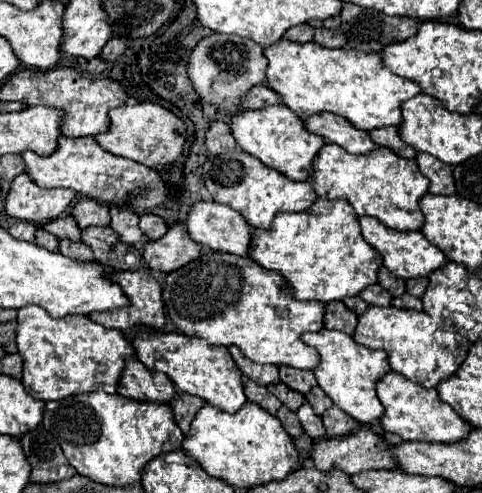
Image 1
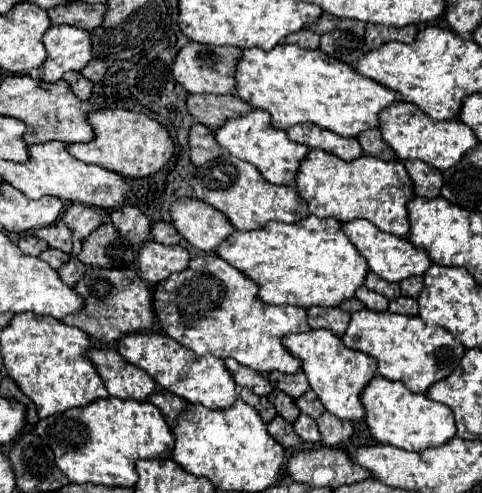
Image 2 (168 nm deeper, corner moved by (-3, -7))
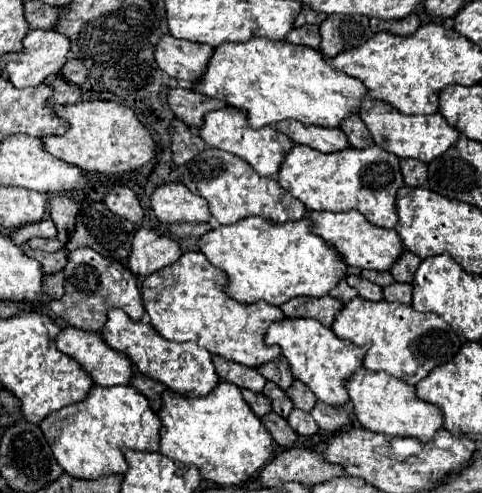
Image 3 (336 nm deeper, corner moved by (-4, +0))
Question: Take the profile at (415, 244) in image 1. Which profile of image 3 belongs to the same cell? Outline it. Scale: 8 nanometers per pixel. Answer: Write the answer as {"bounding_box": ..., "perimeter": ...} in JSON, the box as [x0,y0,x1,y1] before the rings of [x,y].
{"bounding_box":[309,211,405,271],"perimeter":[[[313,211],[309,213],[313,221],[313,231],[321,237],[325,237],[327,243],[335,245],[335,249],[341,253],[343,261],[353,267],[361,269],[375,269],[375,271],[389,271],[397,257],[405,253],[405,247],[401,245],[395,229],[385,229],[371,225],[361,213],[357,211],[343,211],[343,213],[331,213],[331,211]]]}

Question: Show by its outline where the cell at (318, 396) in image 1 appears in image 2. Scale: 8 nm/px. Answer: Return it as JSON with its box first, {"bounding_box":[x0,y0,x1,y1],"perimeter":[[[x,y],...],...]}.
{"bounding_box":[296,390,324,420],"perimeter":[[[308,390],[300,398],[296,398],[296,406],[300,408],[302,414],[308,414],[314,420],[318,420],[320,414],[324,412],[324,406],[320,404],[320,400],[316,400],[316,394],[312,390]]]}

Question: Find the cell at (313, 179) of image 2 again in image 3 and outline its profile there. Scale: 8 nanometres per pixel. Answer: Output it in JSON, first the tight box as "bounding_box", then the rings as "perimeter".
{"bounding_box":[279,145,405,227],"perimeter":[[[295,145],[283,159],[279,177],[283,189],[293,193],[311,211],[361,211],[373,225],[395,227],[397,191],[405,185],[399,157],[373,145],[367,149],[347,147],[337,153],[321,153],[307,145]]]}

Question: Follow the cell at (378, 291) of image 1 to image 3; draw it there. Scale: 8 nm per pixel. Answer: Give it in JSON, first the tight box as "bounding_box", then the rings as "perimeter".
{"bounding_box":[357,279,383,301],"perimeter":[[[359,279],[357,291],[363,299],[369,299],[369,301],[381,301],[383,299],[383,289],[371,281],[365,281],[365,279]]]}

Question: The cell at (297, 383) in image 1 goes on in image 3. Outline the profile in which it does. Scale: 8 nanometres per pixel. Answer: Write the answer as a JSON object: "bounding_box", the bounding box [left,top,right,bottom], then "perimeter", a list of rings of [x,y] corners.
{"bounding_box":[257,357,295,391],"perimeter":[[[279,357],[277,361],[269,361],[265,365],[259,365],[257,371],[267,379],[267,381],[273,381],[277,383],[283,391],[289,389],[289,385],[293,385],[295,377],[289,369],[289,363],[285,363],[285,357]]]}

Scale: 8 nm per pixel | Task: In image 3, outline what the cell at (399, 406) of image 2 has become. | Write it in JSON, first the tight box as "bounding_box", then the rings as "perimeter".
{"bounding_box":[347,369,443,443],"perimeter":[[[357,369],[353,377],[347,381],[347,391],[355,407],[355,417],[369,431],[383,433],[389,437],[413,437],[425,443],[433,439],[435,433],[443,427],[441,411],[435,409],[435,405],[421,401],[415,393],[415,387],[383,371],[373,373],[367,369]]]}

